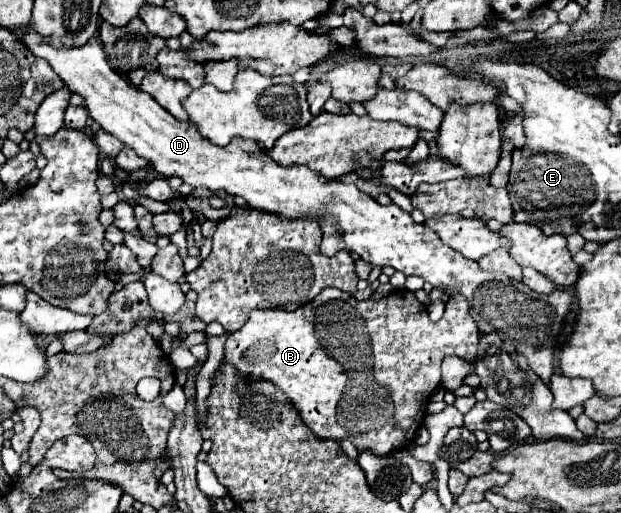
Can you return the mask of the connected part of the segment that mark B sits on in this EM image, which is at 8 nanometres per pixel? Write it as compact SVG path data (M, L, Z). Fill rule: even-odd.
M324 289L316 299L312 299L310 303L306 303L306 307L298 307L298 311L252 311L250 319L242 325L242 329L230 333L228 341L226 341L226 363L236 365L236 369L242 375L258 375L264 377L266 381L272 381L274 385L282 387L282 391L286 391L286 395L294 401L294 405L298 407L302 421L320 437L320 439L332 439L332 441L344 441L350 439L358 451L376 451L376 455L388 455L396 449L406 449L412 445L414 435L418 425L422 425L424 415L426 415L426 399L430 397L430 393L440 385L440 363L446 355L458 355L466 361L474 361L476 359L476 341L478 339L478 327L474 323L474 319L470 317L468 311L468 301L464 295L454 295L454 307L446 305L446 311L442 315L442 319L438 323L432 323L428 317L426 307L414 297L414 293L410 291L398 291L392 293L388 297L382 297L378 301L356 301L354 295L340 291L340 289Z

